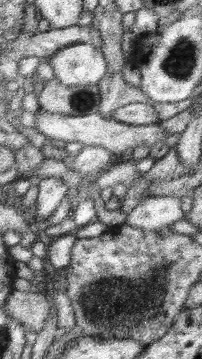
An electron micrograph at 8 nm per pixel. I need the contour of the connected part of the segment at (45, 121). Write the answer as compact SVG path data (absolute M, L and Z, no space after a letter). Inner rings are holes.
M40 109L35 114L35 129L43 134L47 140L63 141L64 143L81 143L85 147L103 147L109 150L116 158L125 153L125 150L129 151L129 148L133 150L141 145L145 145L145 147L150 149L159 143L165 143L173 149L180 142L180 134L169 134L161 126L161 123L149 124L149 126L124 124L117 120L107 120L97 111L85 116L64 116Z

